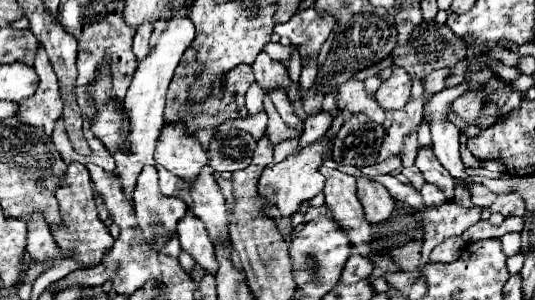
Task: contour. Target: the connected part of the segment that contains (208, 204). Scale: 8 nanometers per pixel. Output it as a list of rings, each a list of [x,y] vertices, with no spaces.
[[[158,166],[158,176],[160,190],[164,196],[182,198],[188,210],[206,224],[206,230],[212,240],[222,240],[222,246],[226,248],[232,246],[228,240],[228,208],[210,166],[204,166],[194,186],[186,186],[182,178],[174,178],[174,174],[168,174],[164,166]]]

